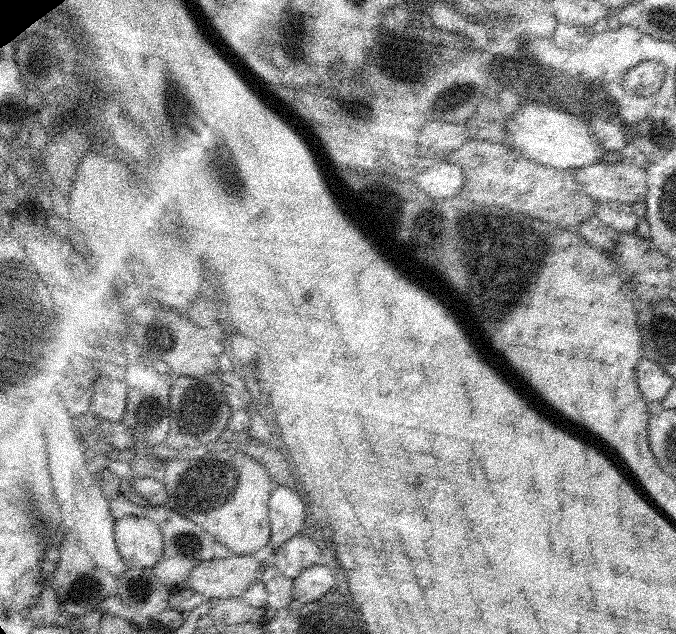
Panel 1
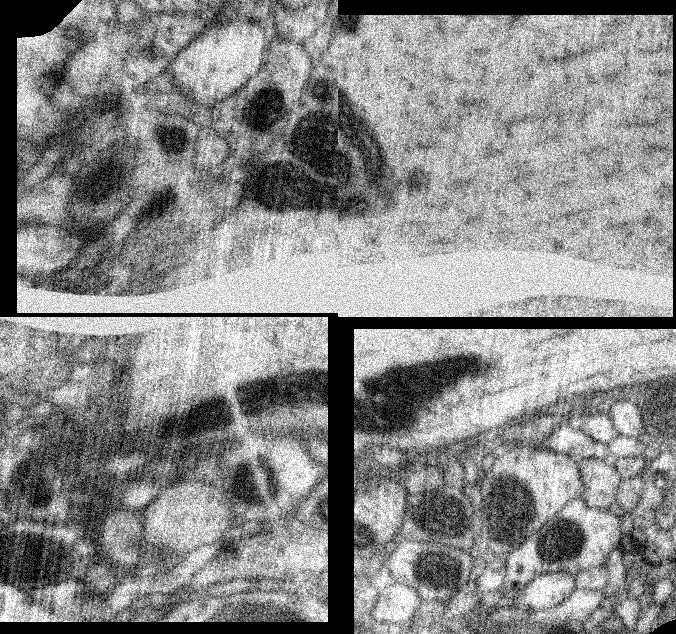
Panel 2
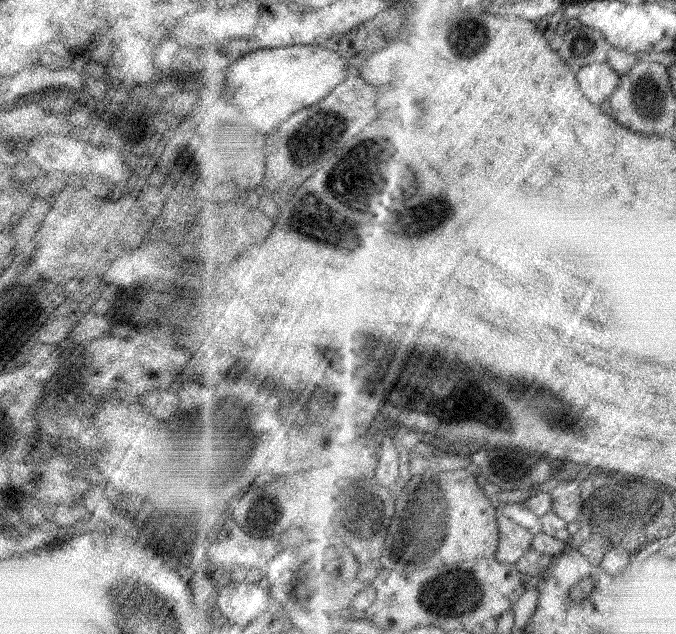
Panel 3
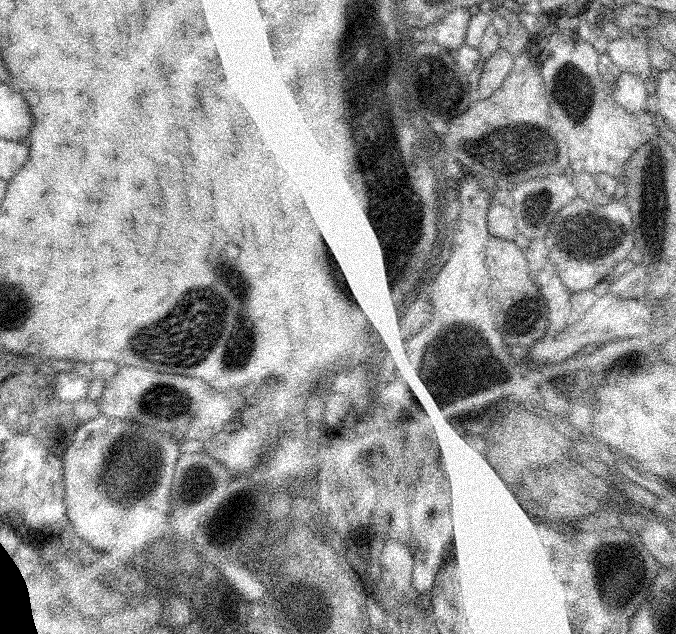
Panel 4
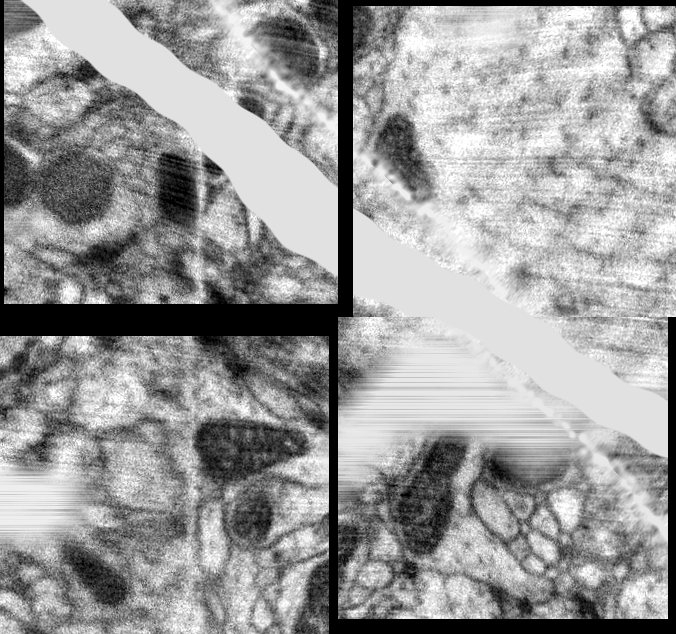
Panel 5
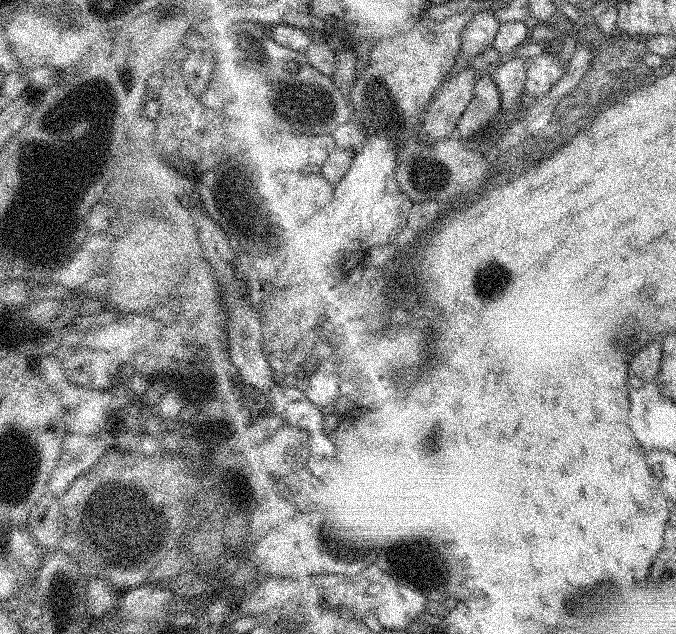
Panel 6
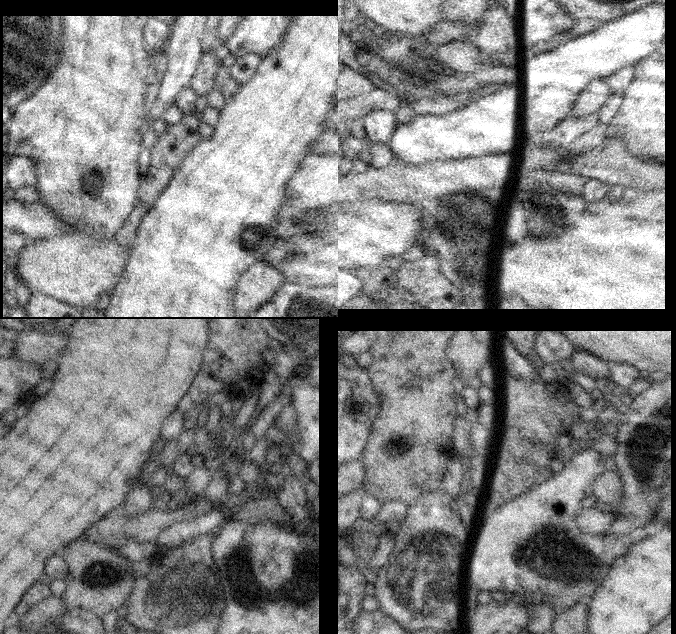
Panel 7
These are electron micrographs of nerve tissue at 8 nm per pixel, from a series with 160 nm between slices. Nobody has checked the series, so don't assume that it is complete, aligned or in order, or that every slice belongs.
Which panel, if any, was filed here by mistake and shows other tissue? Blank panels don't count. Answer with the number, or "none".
7

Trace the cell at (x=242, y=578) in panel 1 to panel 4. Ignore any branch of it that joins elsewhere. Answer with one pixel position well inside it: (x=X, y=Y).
(x=494, y=69)

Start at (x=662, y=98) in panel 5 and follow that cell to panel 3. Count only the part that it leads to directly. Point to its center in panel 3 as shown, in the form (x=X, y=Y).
(x=646, y=101)

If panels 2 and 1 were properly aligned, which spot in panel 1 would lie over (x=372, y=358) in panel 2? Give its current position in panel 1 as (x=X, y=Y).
(x=372, y=312)

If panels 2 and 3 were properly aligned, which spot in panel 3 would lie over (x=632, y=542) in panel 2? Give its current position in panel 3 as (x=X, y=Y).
(x=510, y=619)

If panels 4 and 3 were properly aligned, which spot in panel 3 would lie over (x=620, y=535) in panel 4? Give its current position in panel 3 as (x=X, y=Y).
(x=13, y=451)

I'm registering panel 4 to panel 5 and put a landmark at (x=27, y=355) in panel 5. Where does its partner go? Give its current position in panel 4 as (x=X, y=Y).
(x=413, y=609)

